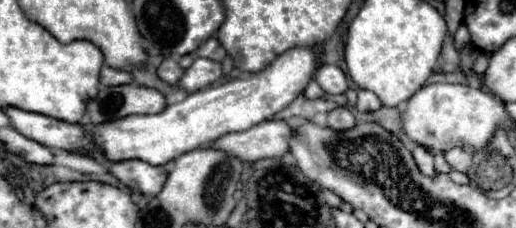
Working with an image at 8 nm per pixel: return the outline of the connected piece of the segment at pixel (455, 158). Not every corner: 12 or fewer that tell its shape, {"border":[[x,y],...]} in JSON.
{"border":[[463,147],[447,149],[445,159],[453,169],[467,173],[471,153]]}

